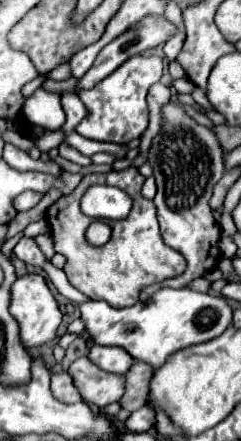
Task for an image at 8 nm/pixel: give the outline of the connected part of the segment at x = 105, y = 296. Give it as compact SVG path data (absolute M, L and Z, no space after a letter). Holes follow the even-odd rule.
M133 166L119 172L111 170L107 174L85 174L79 186L69 196L59 198L45 212L47 222L51 226L55 252L61 252L67 256L67 264L63 270L69 282L83 294L91 296L93 300L111 302L113 308L125 308L135 304L139 298L139 290L143 290L145 286L153 282L179 276L187 268L187 262L183 262L183 256L163 242L159 224L157 224L155 204L141 196L143 182L145 178ZM89 184L113 184L121 188L123 192L127 192L133 200L131 214L111 224L111 238L103 246L91 246L85 238L85 230L91 224L91 218L79 210L79 200L83 192L89 188ZM57 224L59 224L59 236L57 236Z

